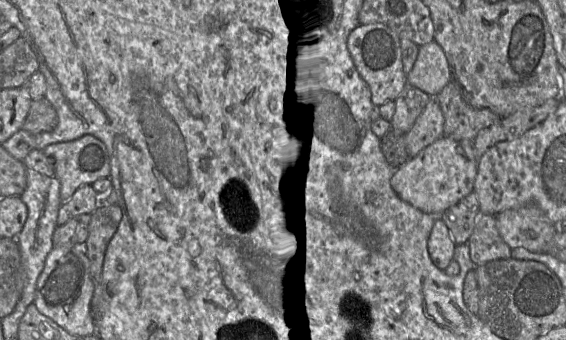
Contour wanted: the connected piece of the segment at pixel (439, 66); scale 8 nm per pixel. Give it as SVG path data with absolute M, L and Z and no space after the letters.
M436 41L419 46L417 59L407 74L407 83L435 97L449 82L452 74L442 48Z

